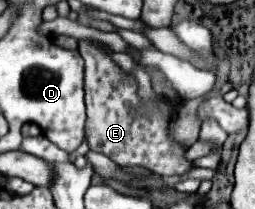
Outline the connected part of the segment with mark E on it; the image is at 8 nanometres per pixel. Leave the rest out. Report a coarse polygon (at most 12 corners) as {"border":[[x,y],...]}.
{"border":[[88,39],[86,137],[114,163],[156,175],[192,169],[150,107],[134,119],[136,81]]}

